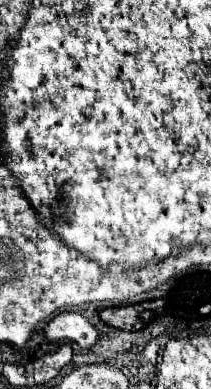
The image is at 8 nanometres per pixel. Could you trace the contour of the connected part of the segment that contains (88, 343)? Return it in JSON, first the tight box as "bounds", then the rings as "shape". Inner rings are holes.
{"bounds":[43,312,99,348],"shape":[[[65,312],[55,316],[45,326],[43,332],[47,342],[71,340],[71,342],[77,342],[81,348],[91,348],[99,340],[99,332],[89,324],[89,320],[75,312]]]}

